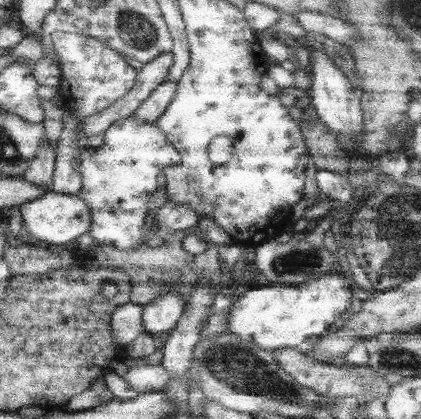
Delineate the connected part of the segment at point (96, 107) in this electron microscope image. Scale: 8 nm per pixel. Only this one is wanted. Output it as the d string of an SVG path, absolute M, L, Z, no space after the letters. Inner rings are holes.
M55 31L51 37L58 58L61 59L62 84L59 89L63 108L69 108L71 112L87 118L113 107L119 99L126 98L138 86L140 70L135 69L133 65L129 65L127 59L119 51L111 48L106 43L95 38L86 37L84 34L67 33L67 31Z

